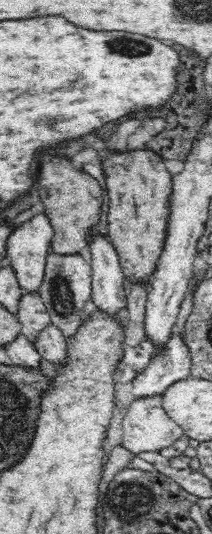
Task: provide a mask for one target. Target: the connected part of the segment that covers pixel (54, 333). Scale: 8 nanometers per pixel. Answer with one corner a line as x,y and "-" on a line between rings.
53,324
38,334
37,344
34,347
44,360
50,360
55,366
64,368
68,365
69,347
67,339
62,331

